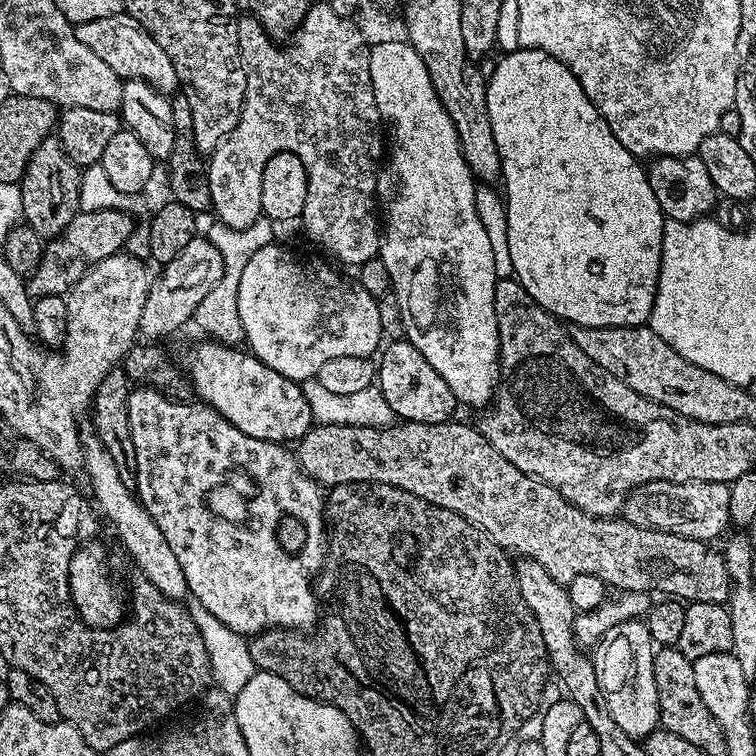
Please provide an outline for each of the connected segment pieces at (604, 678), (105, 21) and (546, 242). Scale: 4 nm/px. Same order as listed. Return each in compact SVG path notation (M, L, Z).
M643 619L622 622L612 628L611 635L603 636L596 643L590 656L598 678L598 686L606 698L606 706L610 706L614 722L618 722L618 726L622 726L626 734L643 738L657 731L660 723L658 690L654 686L652 665L654 655L652 636Z
M119 14L112 17L96 18L94 21L86 21L85 24L75 25L76 37L82 46L94 50L114 74L118 74L121 80L144 80L150 87L165 94L172 94L181 87L178 74L174 70L174 62L170 62L170 54L154 42L154 38L144 28L140 27L133 16Z
M517 47L515 51L516 52L510 53L509 56L502 57L501 60L497 62L496 69L493 70L492 76L490 72L486 80L486 87L488 89L486 106L488 107L490 126L494 130L494 142L498 146L498 154L500 155L500 175L502 177L502 185L504 184L504 200L508 203L504 208L504 212L508 215L508 260L512 263L511 275L524 287L526 294L530 294L530 298L534 298L534 302L538 306L542 306L549 314L556 317L557 320L567 322L569 325L598 326L599 328L639 328L647 325L652 315L652 307L654 306L654 298L656 297L656 287L658 286L658 278L660 277L662 234L664 233L666 217L664 211L658 206L658 198L654 198L654 190L650 190L650 182L648 181L648 173L645 165L641 163L637 157L632 156L630 150L626 150L626 146L622 146L622 142L618 142L618 138L614 138L610 126L606 126L602 114L598 114L594 102L590 102L590 98L586 98L586 94L582 90L578 78L574 78L574 74L566 65L558 62L558 58L554 58L550 54L546 54L537 48Z

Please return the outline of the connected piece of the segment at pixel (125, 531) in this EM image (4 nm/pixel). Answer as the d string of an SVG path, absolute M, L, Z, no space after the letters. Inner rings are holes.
M109 458L108 462L82 462L84 473L87 474L92 488L91 495L99 508L99 511L108 518L116 528L116 532L124 544L127 552L141 571L141 577L150 582L152 586L161 590L171 600L183 601L188 595L188 583L186 574L179 565L178 558L174 555L169 542L158 529L157 523L150 517L144 505L136 494L122 482L122 478L116 468L116 462Z

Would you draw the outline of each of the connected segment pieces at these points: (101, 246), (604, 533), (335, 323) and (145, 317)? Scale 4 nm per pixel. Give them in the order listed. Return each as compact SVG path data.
M98 209L93 212L77 212L75 218L66 226L66 230L55 240L49 240L44 245L44 253L38 262L38 266L33 270L32 275L27 277L28 294L32 298L40 296L63 296L67 297L72 288L102 258L110 258L115 252L125 251L132 231L134 229L134 220L129 213L122 209Z
M393 422L386 428L370 426L338 426L316 424L295 445L294 455L300 463L300 471L321 486L370 482L389 484L421 496L434 506L454 510L462 518L484 531L499 548L525 560L538 562L558 583L567 586L579 575L592 575L605 585L616 587L620 592L664 592L665 597L681 602L710 602L724 604L728 599L730 581L726 574L726 562L703 540L686 538L653 528L634 526L623 518L591 516L578 510L558 490L546 482L528 476L518 466L506 462L494 446L480 432L479 427L468 424L419 424L418 422Z
M280 242L262 246L251 255L238 285L237 308L244 340L252 355L270 366L270 370L278 370L278 374L297 382L313 379L322 362L330 358L371 357L382 344L377 297L366 294L359 279L347 280L320 260L308 260L303 264Z
M197 234L193 240L188 242L178 256L168 264L159 269L160 277L151 281L146 294L146 306L142 306L142 318L140 319L139 335L145 341L156 342L170 332L176 332L180 324L193 319L198 304L214 290L222 278L224 262L222 254L215 248L211 239Z

